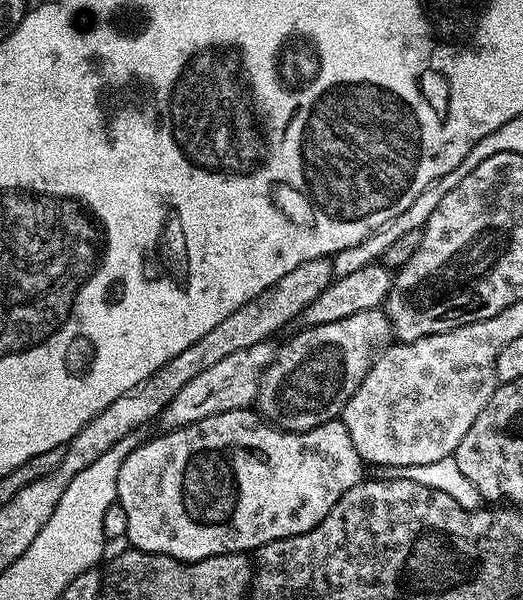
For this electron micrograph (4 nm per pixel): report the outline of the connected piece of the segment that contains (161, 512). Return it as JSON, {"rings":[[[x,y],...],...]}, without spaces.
{"rings":[[[249,408],[239,410],[227,410],[223,414],[215,414],[211,418],[203,418],[199,422],[191,422],[182,428],[165,430],[154,440],[146,439],[131,454],[127,454],[127,462],[119,466],[119,482],[117,483],[116,503],[123,506],[127,514],[127,530],[124,539],[130,545],[144,552],[158,552],[164,556],[170,556],[176,560],[202,560],[219,554],[231,554],[232,552],[252,553],[254,550],[270,544],[276,540],[286,540],[292,536],[303,534],[323,518],[351,490],[351,486],[361,483],[363,479],[363,461],[359,450],[355,450],[355,442],[351,442],[351,434],[347,434],[347,426],[340,418],[328,420],[323,426],[315,426],[306,432],[283,432],[280,428],[273,427],[266,422],[256,411]]]}

